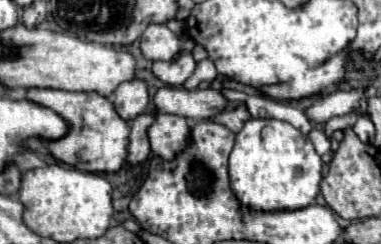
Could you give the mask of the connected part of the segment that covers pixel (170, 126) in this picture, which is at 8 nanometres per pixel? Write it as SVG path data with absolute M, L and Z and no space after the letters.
M157 113L153 125L149 127L149 143L151 151L157 157L173 159L177 151L181 151L189 141L189 123L185 117Z

